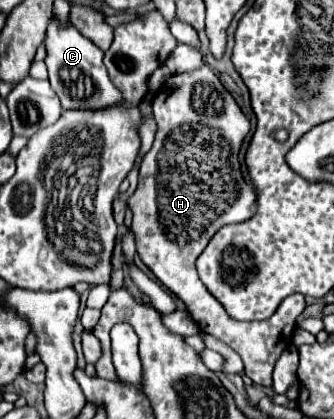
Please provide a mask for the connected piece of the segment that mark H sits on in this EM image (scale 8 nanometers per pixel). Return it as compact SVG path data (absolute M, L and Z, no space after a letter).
M201 66L199 70L185 72L171 76L165 86L155 94L153 98L153 114L157 122L157 134L151 150L143 156L141 168L139 168L139 186L133 192L133 196L127 200L127 204L133 210L133 232L137 238L137 254L141 256L143 264L159 278L159 282L169 288L179 300L185 302L187 310L191 312L191 318L197 322L197 326L227 346L231 346L245 364L245 376L249 376L255 384L271 386L271 372L283 350L291 344L293 330L297 326L297 318L305 310L305 296L303 294L291 294L287 296L277 312L267 320L257 322L239 322L227 314L227 310L217 302L211 300L211 292L203 290L203 282L199 280L195 260L205 250L207 242L211 240L211 234L215 234L225 224L243 222L253 216L253 204L257 200L257 194L251 184L247 184L239 170L239 148L249 132L249 120L233 100L233 96L223 88L219 78L209 66Z

